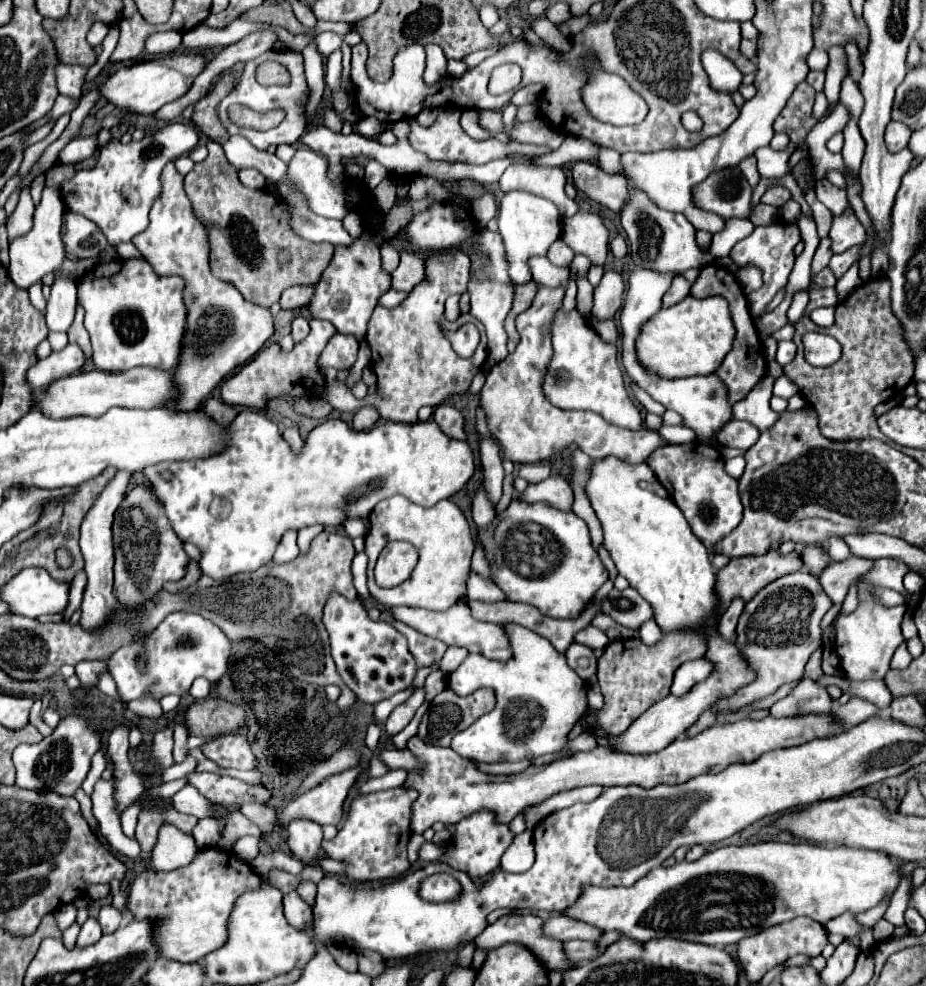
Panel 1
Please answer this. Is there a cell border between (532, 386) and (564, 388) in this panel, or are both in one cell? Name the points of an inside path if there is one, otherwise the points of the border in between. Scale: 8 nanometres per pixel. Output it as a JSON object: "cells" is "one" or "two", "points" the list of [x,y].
{"cells":"two","points":[[563,309],[556,314],[555,322],[551,327],[554,355],[548,366],[543,391],[546,398],[553,405],[556,405],[556,408],[567,411]]}

